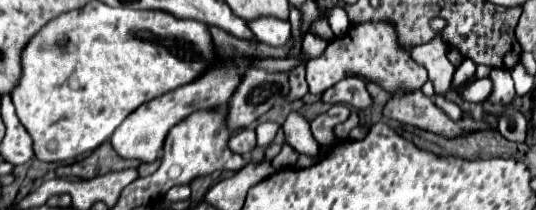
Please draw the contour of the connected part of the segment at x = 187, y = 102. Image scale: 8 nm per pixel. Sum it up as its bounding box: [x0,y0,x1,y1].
[110,28,292,162]

